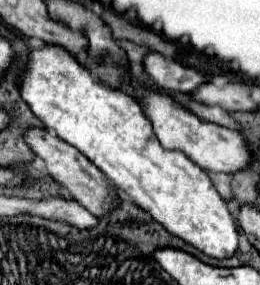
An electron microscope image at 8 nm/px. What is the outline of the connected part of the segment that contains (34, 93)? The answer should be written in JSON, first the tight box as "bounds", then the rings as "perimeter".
{"bounds":[20,46,238,260],"perimeter":[[[42,46],[42,48],[32,48],[32,54],[30,54],[30,60],[28,60],[28,72],[24,74],[24,78],[22,78],[22,88],[20,88],[20,94],[22,94],[22,98],[28,102],[28,106],[30,106],[30,110],[46,124],[46,128],[50,130],[50,132],[54,132],[58,138],[62,138],[64,142],[68,142],[70,146],[74,146],[74,148],[78,148],[92,164],[96,164],[104,174],[106,174],[106,178],[120,190],[120,192],[124,192],[124,194],[128,194],[130,198],[134,198],[134,202],[142,208],[142,210],[146,210],[156,222],[160,222],[170,234],[174,234],[174,236],[178,236],[180,240],[184,240],[186,244],[190,244],[190,246],[194,246],[196,250],[200,250],[202,254],[206,254],[206,256],[210,256],[210,258],[216,258],[216,260],[222,260],[222,258],[230,258],[230,256],[234,256],[236,254],[236,250],[238,250],[238,230],[236,230],[236,224],[234,224],[234,218],[230,216],[230,212],[228,212],[228,208],[226,208],[226,202],[220,198],[220,194],[218,194],[218,190],[216,190],[216,186],[212,184],[212,180],[210,180],[210,176],[200,168],[200,166],[196,166],[184,152],[180,152],[180,150],[164,150],[162,146],[160,146],[160,142],[158,142],[158,138],[156,138],[156,134],[154,134],[154,130],[152,130],[152,122],[148,120],[148,116],[144,114],[144,110],[142,110],[142,106],[130,96],[130,94],[126,94],[124,90],[112,90],[112,88],[108,88],[108,86],[100,86],[90,74],[88,74],[88,70],[84,70],[84,66],[78,66],[78,62],[72,58],[72,54],[68,54],[64,48],[58,48],[58,46]]]}

